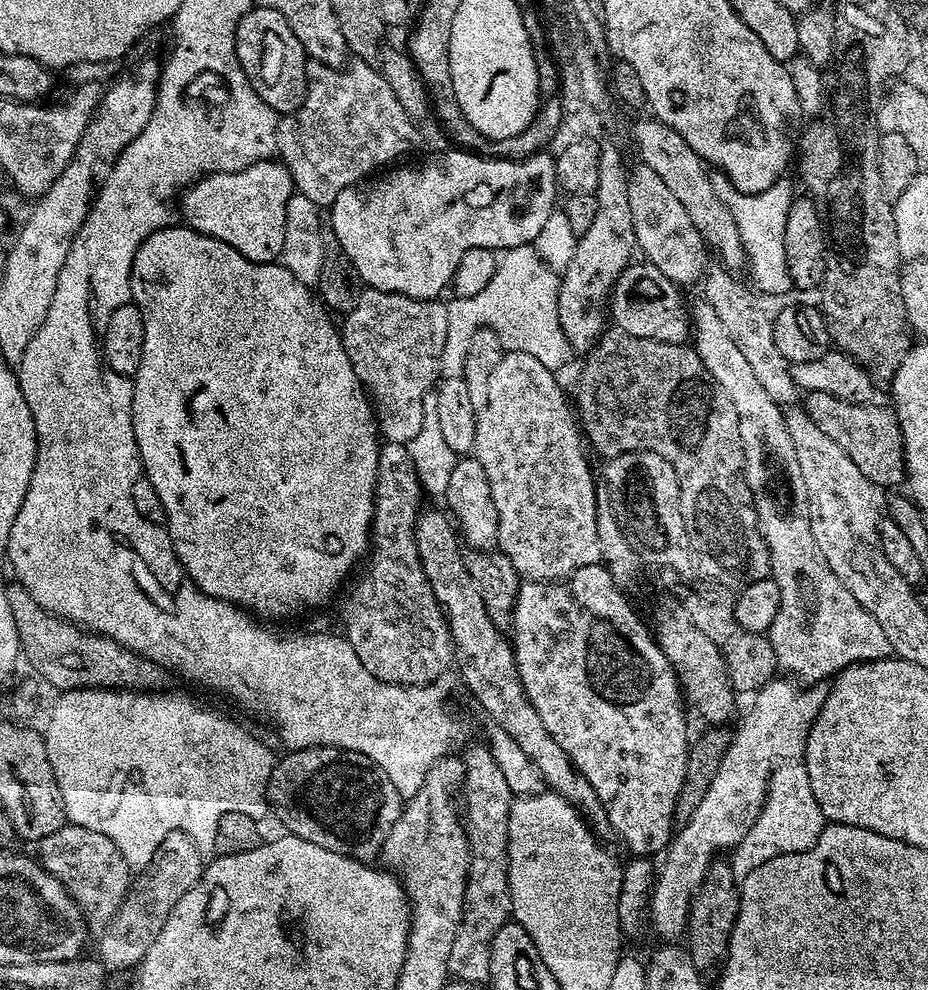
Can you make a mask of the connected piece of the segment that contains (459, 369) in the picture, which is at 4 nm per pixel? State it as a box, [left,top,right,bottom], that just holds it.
[440,245,574,379]

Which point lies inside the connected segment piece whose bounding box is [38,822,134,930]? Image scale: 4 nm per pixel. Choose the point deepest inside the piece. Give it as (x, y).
(92, 869)

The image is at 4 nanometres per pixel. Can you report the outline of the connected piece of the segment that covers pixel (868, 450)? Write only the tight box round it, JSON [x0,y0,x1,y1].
[802,392,906,489]

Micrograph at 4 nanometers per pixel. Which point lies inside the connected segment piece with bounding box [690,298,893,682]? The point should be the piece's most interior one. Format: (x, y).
(820, 628)

